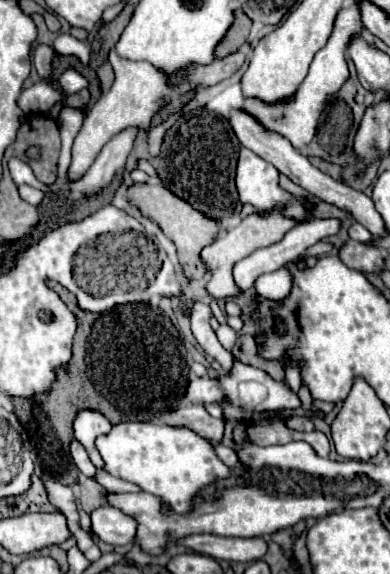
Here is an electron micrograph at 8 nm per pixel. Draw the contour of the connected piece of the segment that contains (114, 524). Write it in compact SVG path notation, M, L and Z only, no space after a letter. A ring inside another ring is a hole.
M96 508L90 512L92 534L108 544L126 546L134 542L136 522L118 508Z

